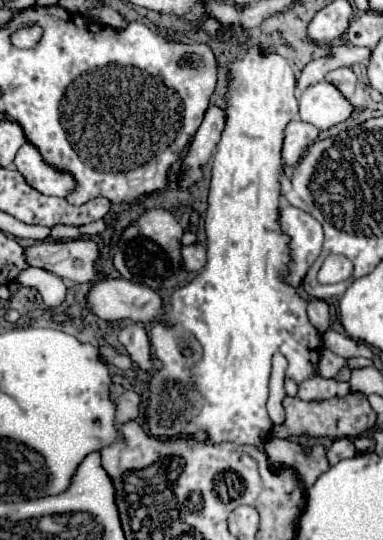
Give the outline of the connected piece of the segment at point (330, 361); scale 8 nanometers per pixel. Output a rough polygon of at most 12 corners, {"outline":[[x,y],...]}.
{"outline":[[321,351],[317,371],[323,377],[335,377],[347,359],[331,353]]}

